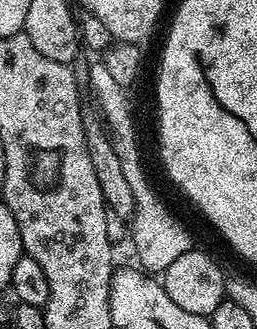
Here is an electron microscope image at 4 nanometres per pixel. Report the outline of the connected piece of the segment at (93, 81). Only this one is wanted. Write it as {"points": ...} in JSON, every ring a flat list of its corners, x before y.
{"points":[[103,61,93,62,88,68,88,83,96,89,96,97,99,108,102,110,103,118,106,120,106,130,114,145,114,153,118,153,118,161,122,161,122,173,126,173,126,181,130,181,130,189,134,193,136,208,130,220,132,226,132,247,136,250,136,255,140,258,139,266,148,273,162,273,170,265,174,265,177,255,182,250,182,245,188,245,192,235,172,216,172,211,152,192,152,187,148,184,148,179,144,176,144,167,140,164,140,147,136,144,136,123,132,120,132,107,128,104,128,99,124,96,125,88,110,74,110,69,106,69]]}

